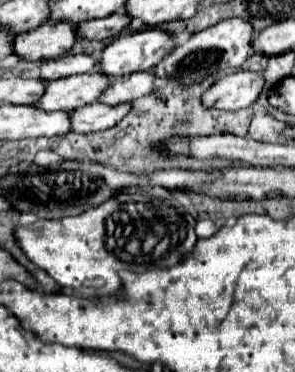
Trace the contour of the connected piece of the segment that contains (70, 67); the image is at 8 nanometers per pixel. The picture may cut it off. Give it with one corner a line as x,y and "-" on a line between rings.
66,54
56,60
48,60
42,64
42,78
46,82
66,78
72,74
82,74
82,72
94,72
100,68
100,62
90,56
90,54

